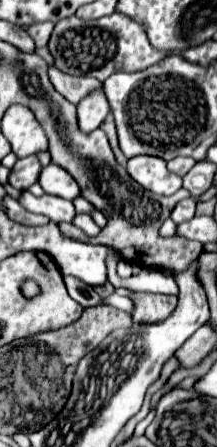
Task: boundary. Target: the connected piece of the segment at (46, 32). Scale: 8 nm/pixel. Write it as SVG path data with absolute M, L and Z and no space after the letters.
M35 23L35 25L31 25L27 31L29 31L29 35L33 37L33 41L35 41L37 47L45 47L47 41L49 41L49 37L51 37L53 23Z

